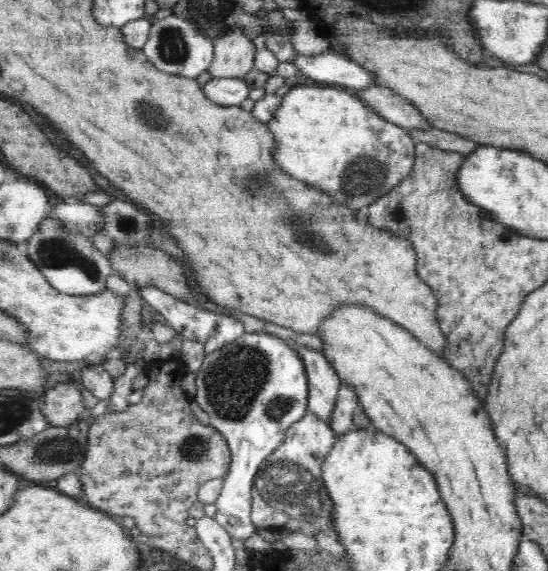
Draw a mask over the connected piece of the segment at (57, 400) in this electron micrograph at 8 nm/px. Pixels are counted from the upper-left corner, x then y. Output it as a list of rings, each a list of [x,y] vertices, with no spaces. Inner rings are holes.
[[[57,384],[39,397],[41,412],[50,426],[74,424],[81,413],[86,411],[83,395],[71,384]]]

